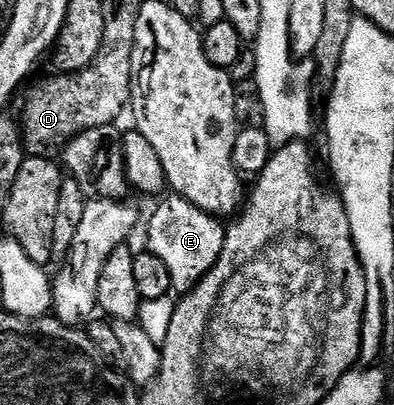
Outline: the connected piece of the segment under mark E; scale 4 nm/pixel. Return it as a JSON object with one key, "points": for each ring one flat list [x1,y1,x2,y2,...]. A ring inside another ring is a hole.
{"points":[[179,196,165,197,160,207,148,222,147,249,162,260,169,269,172,285,180,292,187,292,198,285,214,268,224,247,225,227,220,227,221,219,208,214,190,200]]}

